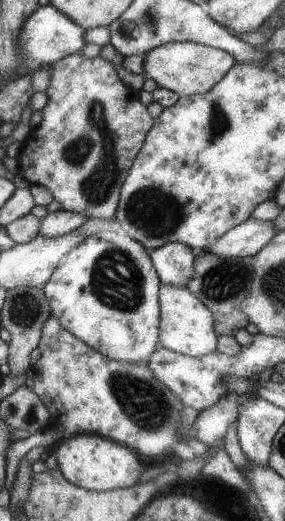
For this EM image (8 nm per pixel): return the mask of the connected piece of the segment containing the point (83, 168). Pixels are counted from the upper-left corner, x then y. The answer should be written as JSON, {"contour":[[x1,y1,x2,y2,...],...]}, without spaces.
{"contour":[[81,52,72,53,47,71,52,76,46,89,49,98,17,158,20,176,31,186,50,188,60,209,86,213,87,219,114,219,121,188,155,117,142,104,140,90,125,84,116,66,99,54,86,58]]}

